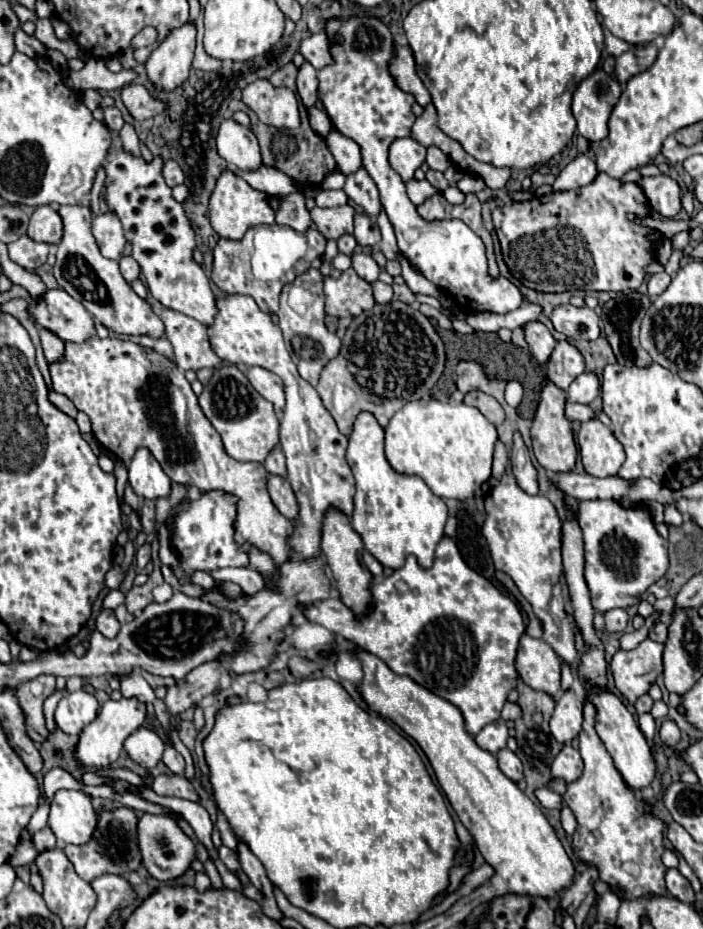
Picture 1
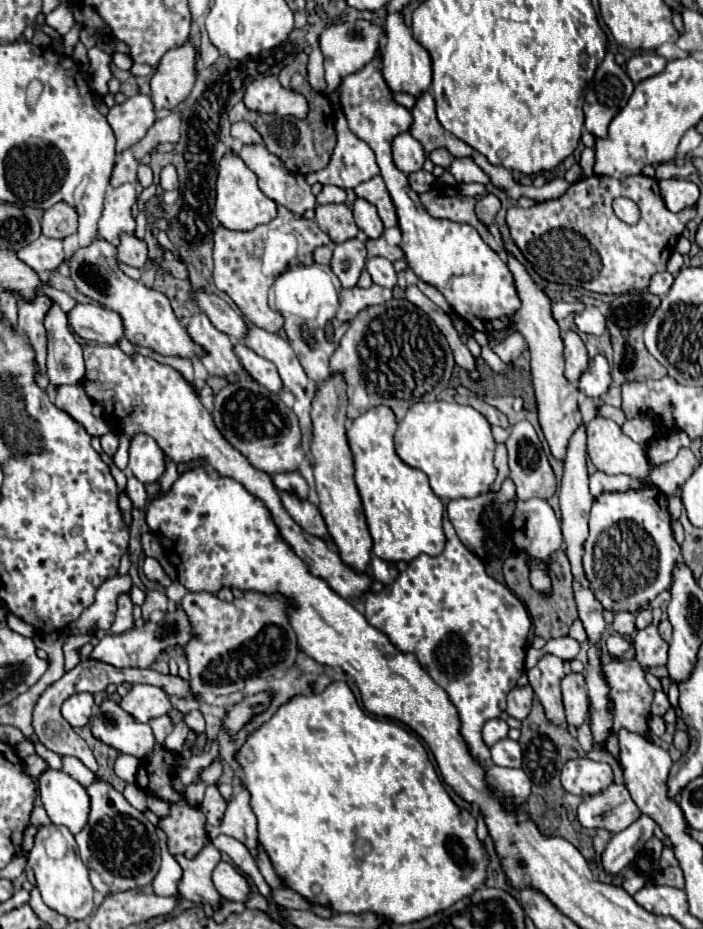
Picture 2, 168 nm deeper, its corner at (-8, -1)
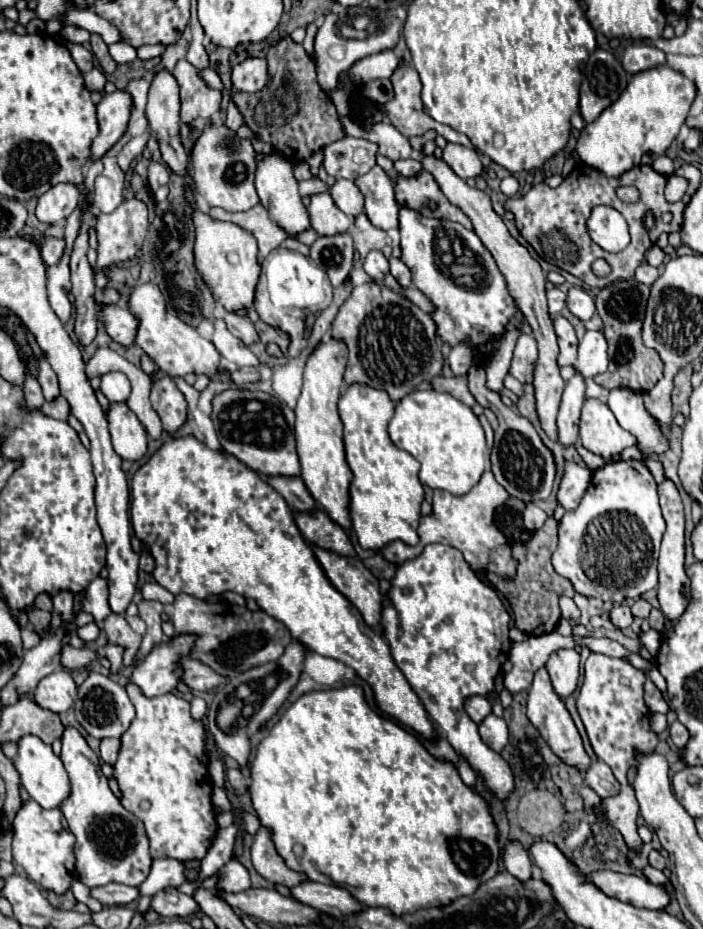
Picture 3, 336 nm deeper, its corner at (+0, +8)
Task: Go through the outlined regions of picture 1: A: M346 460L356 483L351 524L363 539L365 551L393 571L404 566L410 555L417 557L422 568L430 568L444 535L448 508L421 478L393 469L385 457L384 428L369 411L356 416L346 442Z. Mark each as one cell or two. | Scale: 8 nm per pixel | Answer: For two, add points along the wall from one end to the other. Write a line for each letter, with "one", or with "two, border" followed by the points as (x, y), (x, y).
A: one

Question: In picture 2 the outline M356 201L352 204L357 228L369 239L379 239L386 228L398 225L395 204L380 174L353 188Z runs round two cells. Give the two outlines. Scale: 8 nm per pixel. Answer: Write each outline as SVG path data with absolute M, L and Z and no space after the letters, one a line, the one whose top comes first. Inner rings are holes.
M380 174L355 186L353 191L355 191L357 198L365 199L377 208L377 214L379 214L383 226L390 228L398 225L395 204L391 200Z
M357 198L352 204L353 217L357 228L369 239L379 239L386 227L377 214L377 208L365 199Z

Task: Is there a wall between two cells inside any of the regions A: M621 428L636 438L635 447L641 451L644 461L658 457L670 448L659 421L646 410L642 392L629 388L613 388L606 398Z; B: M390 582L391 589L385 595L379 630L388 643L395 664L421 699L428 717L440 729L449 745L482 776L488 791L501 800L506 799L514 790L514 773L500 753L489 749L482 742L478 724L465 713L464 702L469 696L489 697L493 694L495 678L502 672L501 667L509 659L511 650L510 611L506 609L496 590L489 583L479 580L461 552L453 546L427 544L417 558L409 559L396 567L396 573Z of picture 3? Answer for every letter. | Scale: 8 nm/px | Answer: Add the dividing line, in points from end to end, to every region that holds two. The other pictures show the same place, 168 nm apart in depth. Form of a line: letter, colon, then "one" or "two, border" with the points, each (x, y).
A: one
B: one

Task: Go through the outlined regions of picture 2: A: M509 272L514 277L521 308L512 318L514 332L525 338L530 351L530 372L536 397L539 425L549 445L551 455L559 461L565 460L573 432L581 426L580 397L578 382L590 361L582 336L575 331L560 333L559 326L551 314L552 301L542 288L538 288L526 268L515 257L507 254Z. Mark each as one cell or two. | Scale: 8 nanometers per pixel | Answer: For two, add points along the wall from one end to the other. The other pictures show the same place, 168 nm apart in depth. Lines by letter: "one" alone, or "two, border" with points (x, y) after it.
A: two, border (561, 333), (563, 375), (576, 385)

